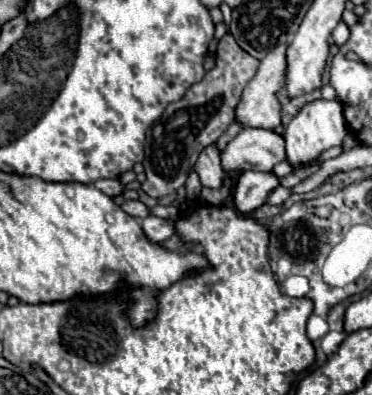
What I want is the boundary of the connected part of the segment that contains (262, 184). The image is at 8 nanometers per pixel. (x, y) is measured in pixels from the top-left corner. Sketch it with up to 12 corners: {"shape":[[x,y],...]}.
{"shape":[[262,171],[234,179],[232,207],[248,215],[268,203],[278,179]]}

